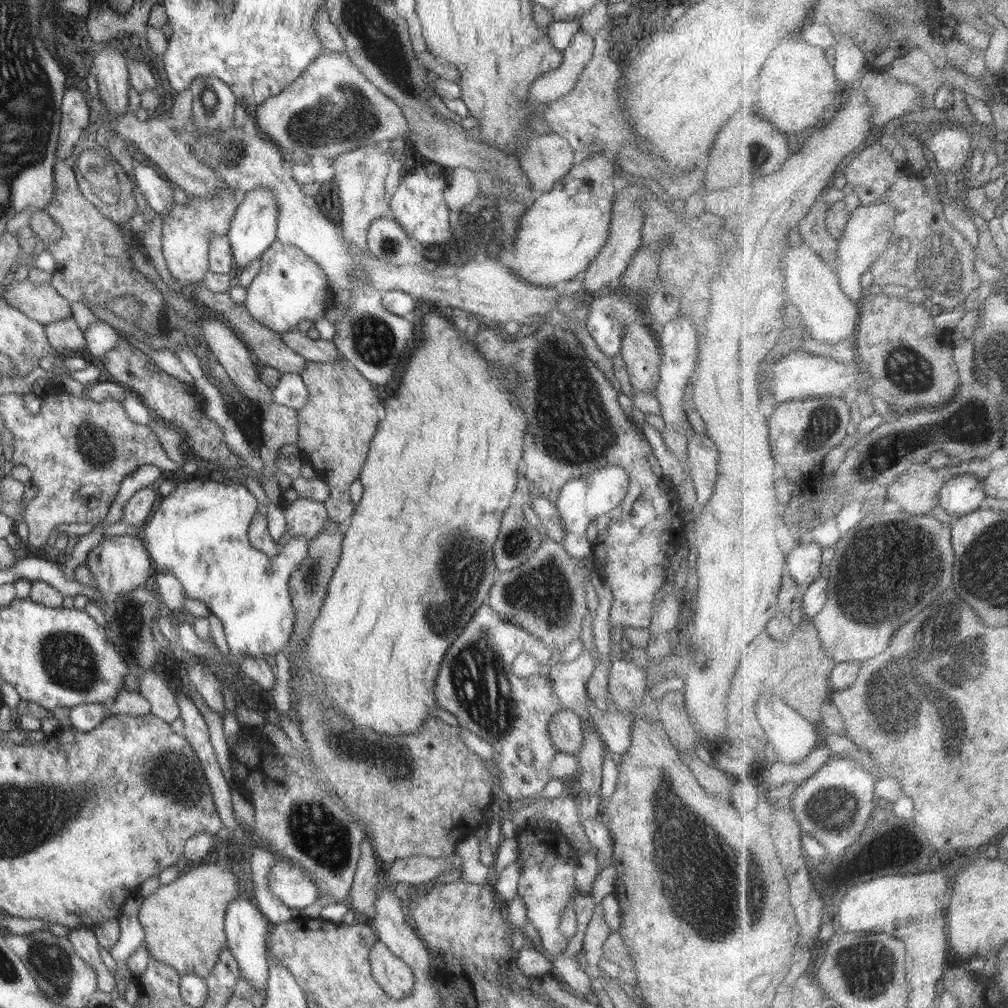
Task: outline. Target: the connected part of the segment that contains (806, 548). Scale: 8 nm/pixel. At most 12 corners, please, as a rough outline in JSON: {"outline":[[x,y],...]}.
{"outline":[[810,539],[791,552],[804,592],[822,576],[824,548]]}

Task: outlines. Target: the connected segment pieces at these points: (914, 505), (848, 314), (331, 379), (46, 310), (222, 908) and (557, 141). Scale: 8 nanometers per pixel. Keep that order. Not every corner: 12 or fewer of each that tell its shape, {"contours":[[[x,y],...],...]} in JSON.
{"contours":[[[984,458],[932,468],[912,466],[890,486],[890,498],[912,514],[941,506],[947,482],[958,475],[988,478]],[[804,239],[782,256],[816,340],[857,337],[862,303]],[[348,361],[306,362],[295,443],[349,522],[385,416]],[[13,281],[1,296],[38,323],[72,315],[48,282]],[[226,862],[192,865],[144,898],[145,948],[206,979],[240,897]],[[552,132],[532,137],[517,159],[538,194],[578,158]]]}

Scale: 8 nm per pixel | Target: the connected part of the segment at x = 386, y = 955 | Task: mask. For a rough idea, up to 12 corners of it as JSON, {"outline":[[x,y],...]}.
{"outline":[[379,939],[371,974],[392,999],[412,994],[413,969]]}

